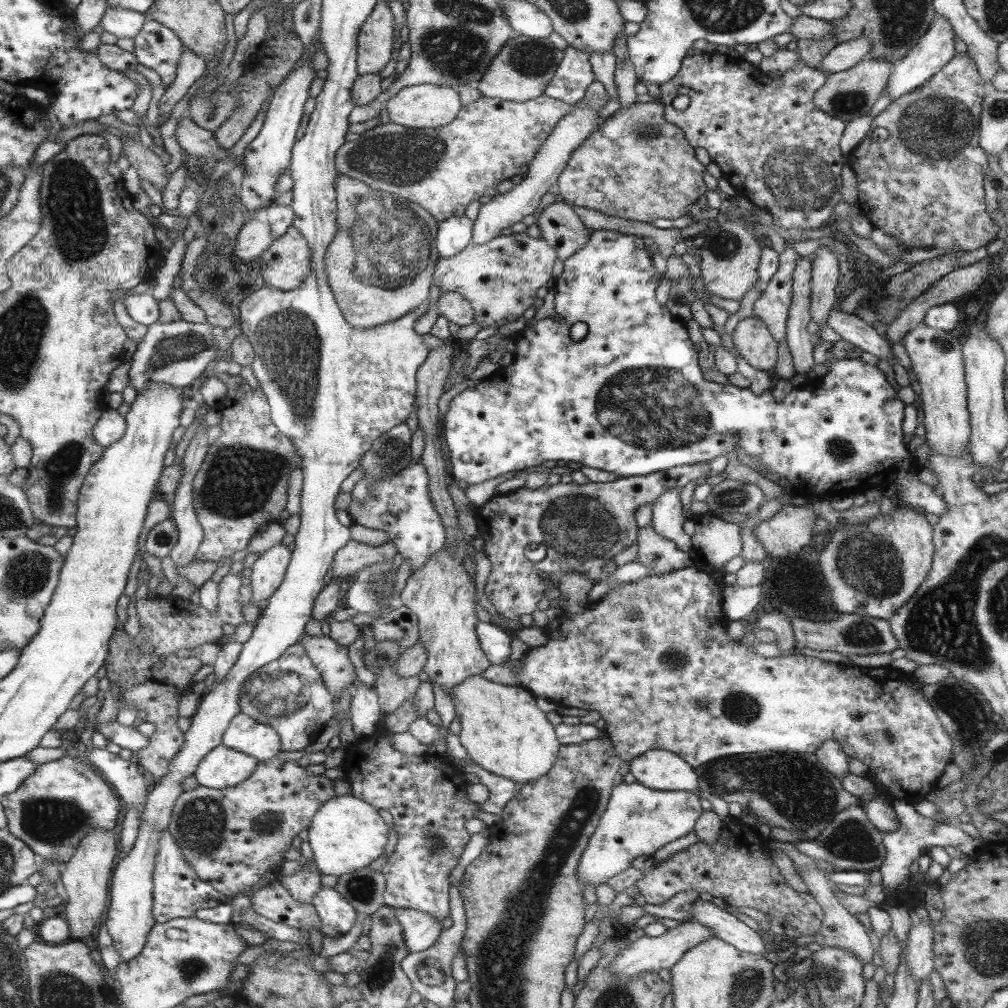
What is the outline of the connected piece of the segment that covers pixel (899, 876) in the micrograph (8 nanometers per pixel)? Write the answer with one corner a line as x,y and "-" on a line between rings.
898,801
896,802
894,812
900,824
893,832
882,833
882,845
887,852
887,859
882,869
884,877
881,879
880,883
882,888
889,891
891,894
893,892
899,893
909,888
908,882
911,876
907,868
909,868
909,864
911,864
913,860
916,860
920,856
925,846
939,846
939,848
954,846
968,858
972,858
983,843
980,837
975,838
975,836
972,837
963,833
955,823
947,825
939,824
934,822
934,820
919,816
911,804

